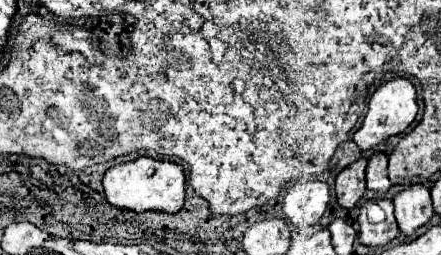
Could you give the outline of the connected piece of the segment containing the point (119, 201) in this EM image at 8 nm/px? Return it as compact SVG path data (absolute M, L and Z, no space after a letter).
M139 156L131 162L123 162L109 168L103 176L103 190L107 202L115 208L127 208L135 212L145 212L145 210L179 212L185 198L185 174L181 164Z

